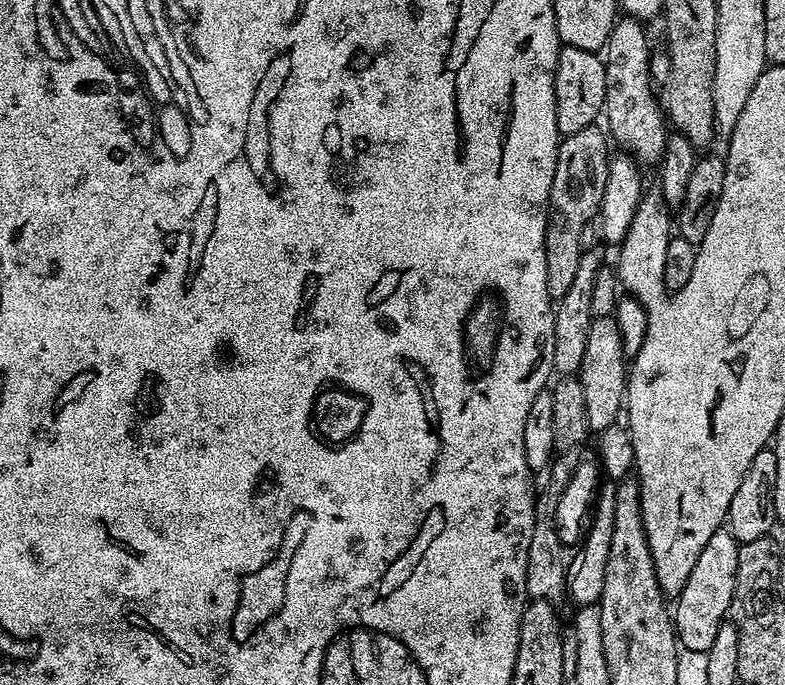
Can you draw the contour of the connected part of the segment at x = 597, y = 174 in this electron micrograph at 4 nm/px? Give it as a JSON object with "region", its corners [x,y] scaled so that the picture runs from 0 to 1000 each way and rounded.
{"region":[[[755,184],[736,190],[736,196],[717,200],[711,219],[711,236],[706,242],[706,266],[698,291],[698,328],[696,330],[696,423],[704,439],[711,441],[721,423],[726,423],[736,394],[739,374],[746,366],[739,358],[739,343],[749,326],[761,320],[764,296],[772,277],[777,220],[776,200],[771,188]]]}

